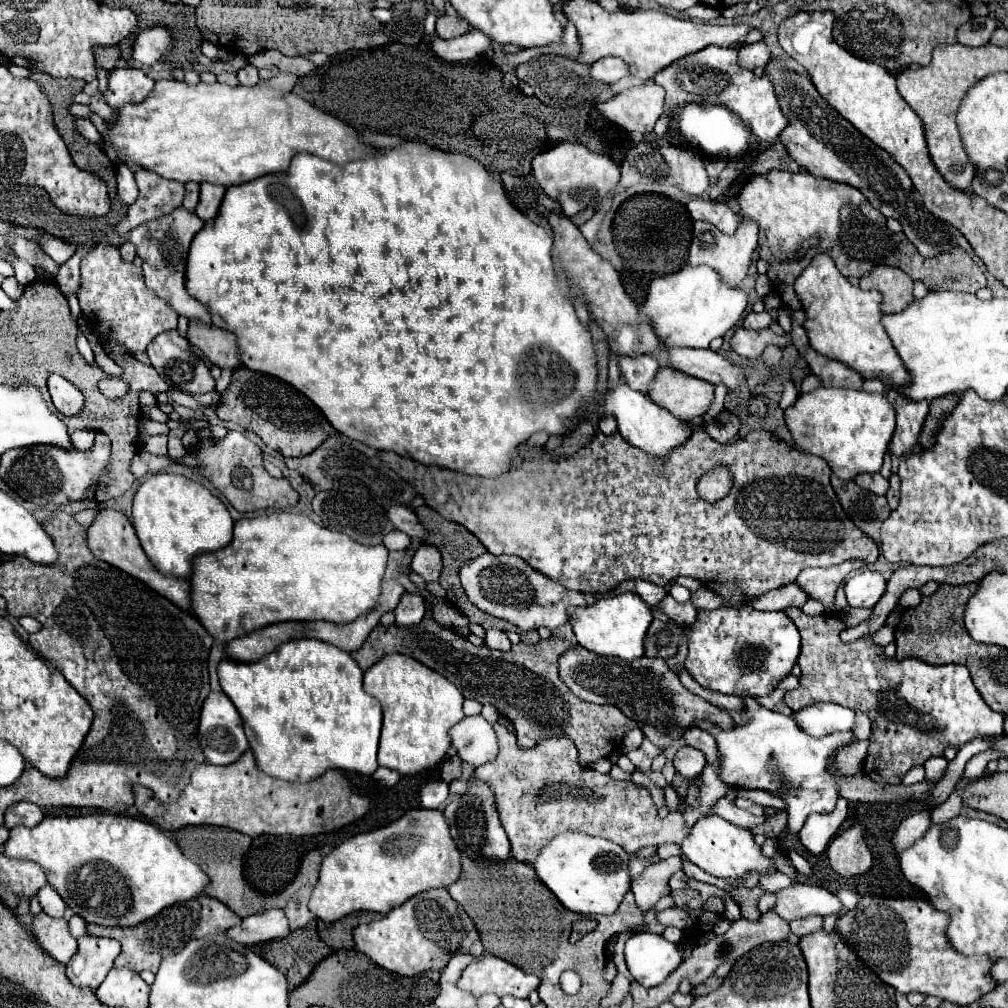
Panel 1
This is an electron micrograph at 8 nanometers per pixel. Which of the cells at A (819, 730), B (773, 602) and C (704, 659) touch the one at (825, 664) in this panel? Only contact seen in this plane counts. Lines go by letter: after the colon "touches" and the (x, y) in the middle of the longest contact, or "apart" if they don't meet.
A: touches (825, 702)
B: touches (792, 606)
C: touches (799, 634)

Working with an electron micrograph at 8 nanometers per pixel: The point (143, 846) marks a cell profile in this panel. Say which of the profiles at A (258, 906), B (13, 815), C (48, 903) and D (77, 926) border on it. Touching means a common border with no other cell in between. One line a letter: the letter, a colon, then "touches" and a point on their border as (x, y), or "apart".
A: touches (193, 861)
B: touches (28, 826)
C: touches (58, 893)
D: touches (82, 917)

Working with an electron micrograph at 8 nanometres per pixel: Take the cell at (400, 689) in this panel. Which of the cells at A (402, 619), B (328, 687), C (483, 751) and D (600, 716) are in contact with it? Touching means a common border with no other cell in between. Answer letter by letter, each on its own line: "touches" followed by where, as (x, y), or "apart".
A: apart
B: touches (382, 715)
C: touches (451, 729)
D: touches (425, 666)

